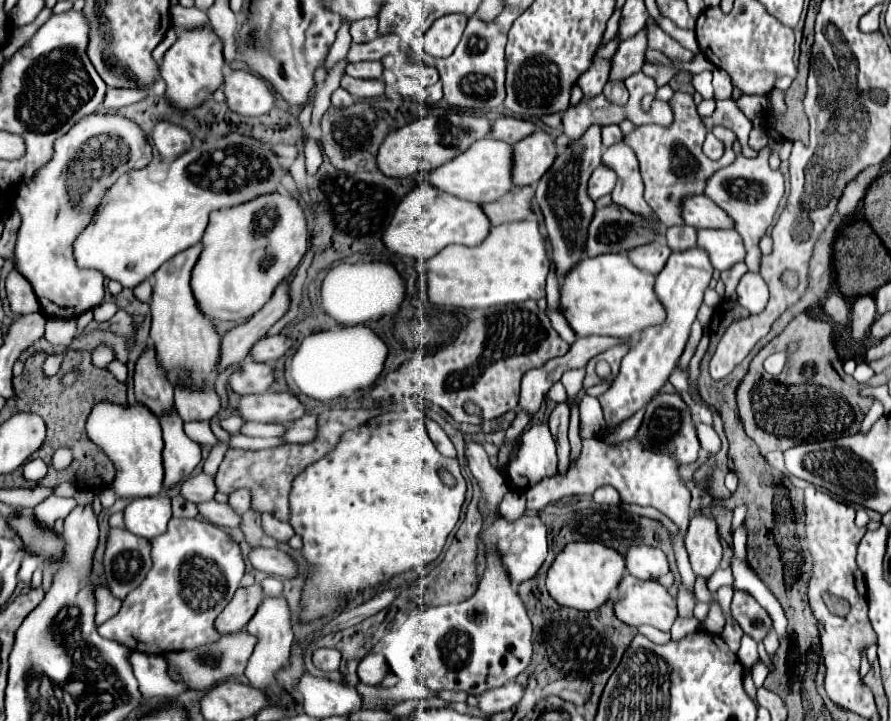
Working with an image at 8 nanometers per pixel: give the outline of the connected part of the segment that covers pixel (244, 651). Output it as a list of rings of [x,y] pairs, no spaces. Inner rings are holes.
[[[239,631],[239,633],[225,635],[221,641],[211,643],[211,645],[205,645],[205,647],[199,647],[195,651],[169,653],[169,655],[165,655],[165,661],[169,665],[169,675],[173,679],[175,679],[173,671],[179,669],[181,675],[177,677],[177,681],[187,681],[193,689],[209,689],[215,683],[221,683],[225,679],[243,675],[245,673],[245,667],[247,667],[247,661],[251,657],[253,649],[255,649],[255,643],[257,643],[257,639],[253,635],[249,635],[247,631]]]

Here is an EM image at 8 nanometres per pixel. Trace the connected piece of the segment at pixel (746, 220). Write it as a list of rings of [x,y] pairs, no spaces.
[[[767,149],[761,151],[759,157],[755,157],[755,159],[747,159],[747,157],[739,155],[733,161],[733,165],[717,171],[709,179],[709,183],[705,187],[705,195],[711,197],[719,207],[723,207],[733,217],[735,231],[739,231],[739,235],[743,237],[745,249],[747,249],[745,263],[747,263],[749,271],[759,271],[759,265],[761,265],[759,241],[765,235],[767,227],[773,225],[773,217],[785,195],[785,177],[779,169],[769,167]]]

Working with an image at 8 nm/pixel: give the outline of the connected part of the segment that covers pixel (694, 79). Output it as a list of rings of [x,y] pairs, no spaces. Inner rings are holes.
[[[703,71],[699,75],[691,75],[691,83],[695,87],[695,91],[699,91],[703,95],[703,99],[715,99],[713,97],[713,87],[711,87],[711,73]]]

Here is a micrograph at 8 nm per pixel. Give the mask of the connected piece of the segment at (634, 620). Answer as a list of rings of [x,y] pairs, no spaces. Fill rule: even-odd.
[[[627,573],[619,587],[615,615],[633,627],[653,625],[669,631],[677,619],[677,605],[659,581],[641,581]]]

